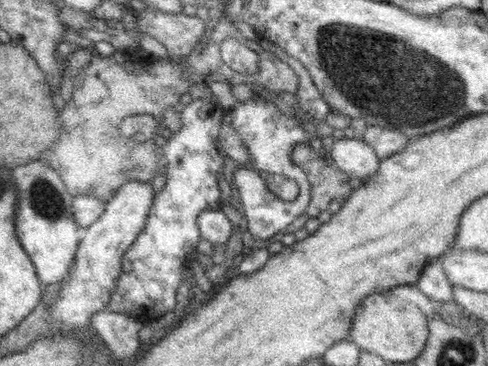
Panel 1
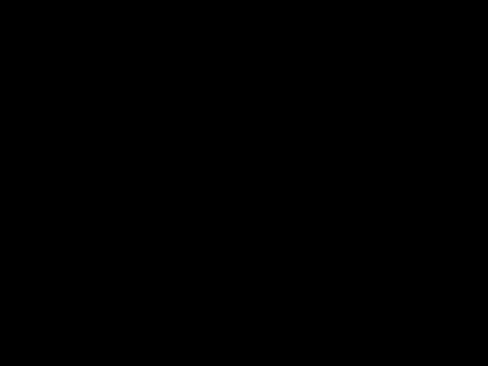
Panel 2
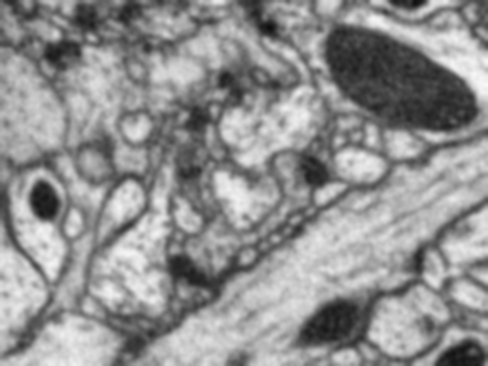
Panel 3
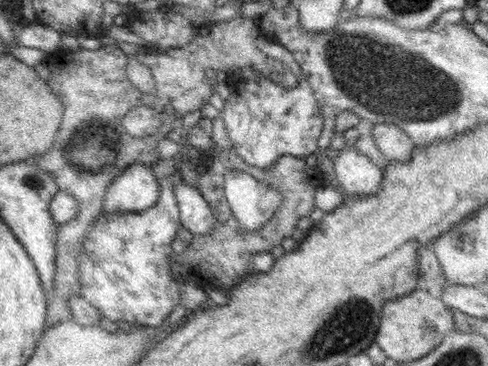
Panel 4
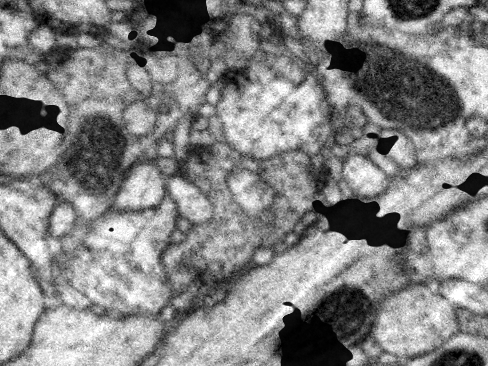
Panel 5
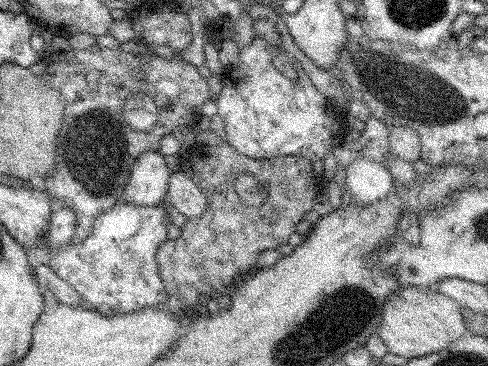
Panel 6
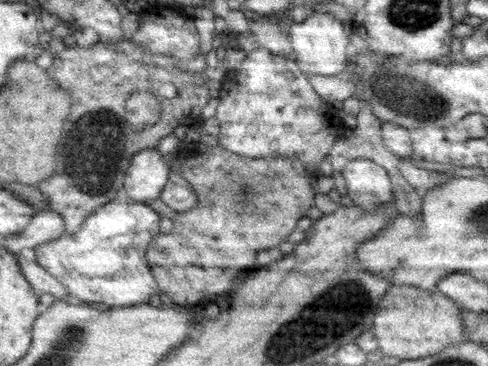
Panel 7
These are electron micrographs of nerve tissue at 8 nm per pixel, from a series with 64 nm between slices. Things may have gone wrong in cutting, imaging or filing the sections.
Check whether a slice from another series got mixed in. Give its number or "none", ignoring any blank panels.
none

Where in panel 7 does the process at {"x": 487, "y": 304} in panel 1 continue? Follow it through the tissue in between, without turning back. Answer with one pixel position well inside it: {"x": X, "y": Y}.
{"x": 475, "y": 296}

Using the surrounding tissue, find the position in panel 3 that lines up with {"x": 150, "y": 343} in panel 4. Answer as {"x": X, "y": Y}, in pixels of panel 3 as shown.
{"x": 148, "y": 338}

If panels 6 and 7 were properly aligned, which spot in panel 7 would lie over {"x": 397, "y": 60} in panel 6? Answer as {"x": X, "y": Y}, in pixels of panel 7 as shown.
{"x": 394, "y": 62}

